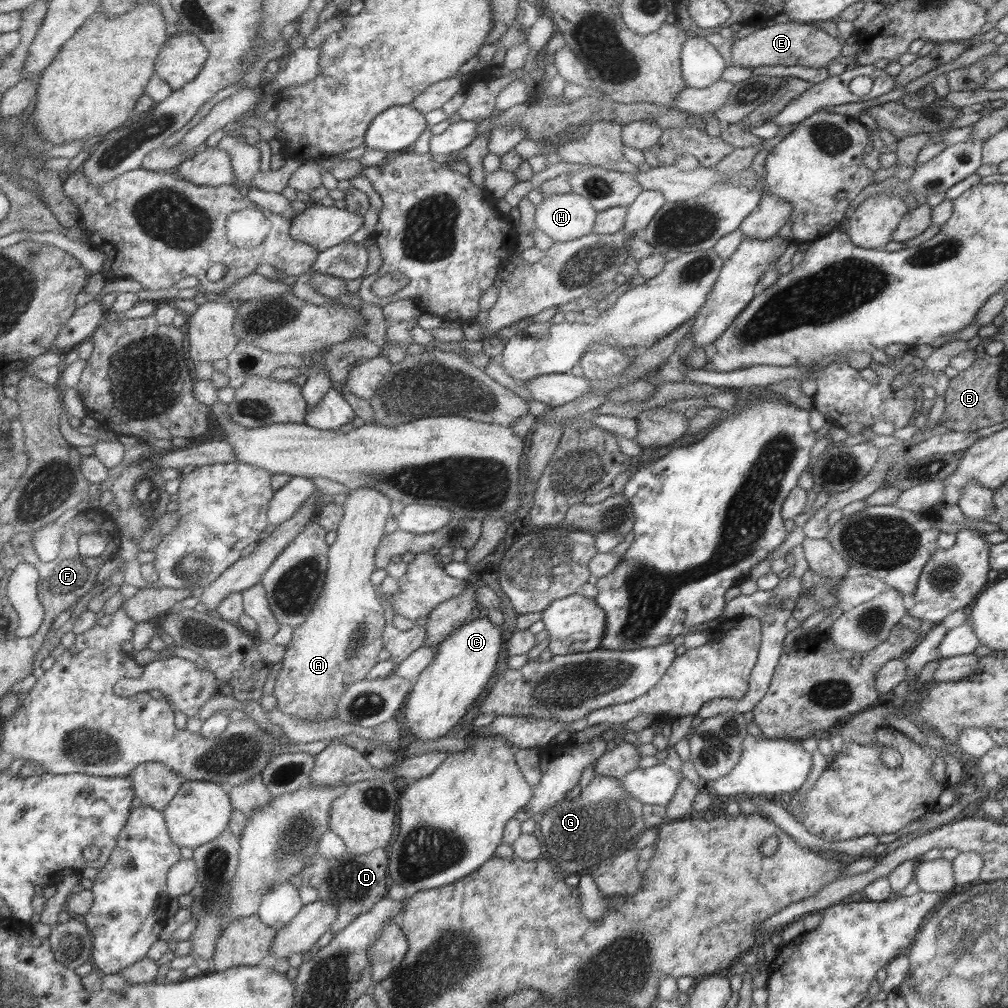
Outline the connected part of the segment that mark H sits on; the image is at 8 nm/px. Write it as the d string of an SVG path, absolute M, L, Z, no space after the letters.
M572 193L543 199L534 210L534 228L554 243L573 240L589 234L597 211L583 196Z

